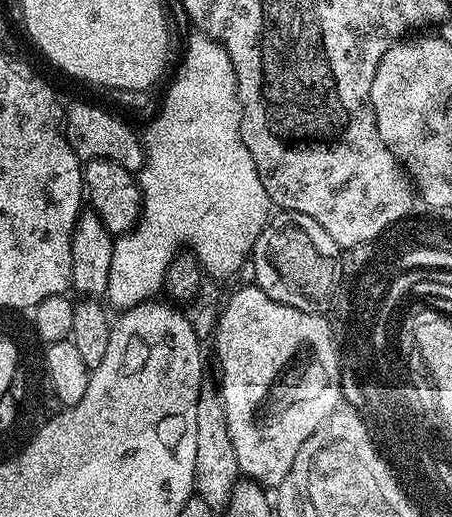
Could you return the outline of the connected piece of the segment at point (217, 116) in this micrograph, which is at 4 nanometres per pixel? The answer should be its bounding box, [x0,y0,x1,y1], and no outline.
[105,33,273,312]

